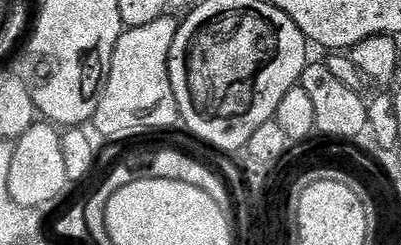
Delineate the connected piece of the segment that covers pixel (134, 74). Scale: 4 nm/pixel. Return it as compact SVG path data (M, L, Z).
M163 16L140 28L123 29L110 61L110 75L102 89L102 99L92 119L93 133L99 139L126 142L149 130L166 130L179 125L180 115L170 79L170 53L180 22L177 17Z

